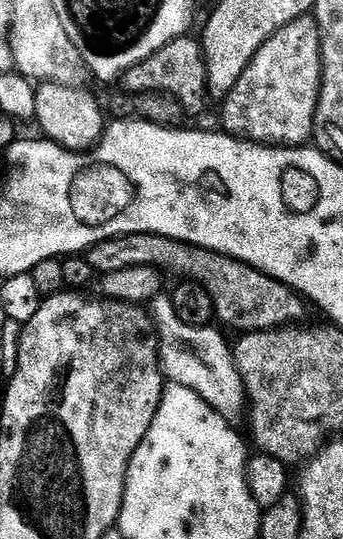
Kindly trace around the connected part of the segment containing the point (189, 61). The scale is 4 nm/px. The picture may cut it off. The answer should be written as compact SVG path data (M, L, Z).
M193 36L176 38L162 50L156 51L151 58L136 63L120 77L120 85L131 93L164 93L176 98L183 110L202 113L208 102L208 86L206 84L206 60L202 54L202 46Z

